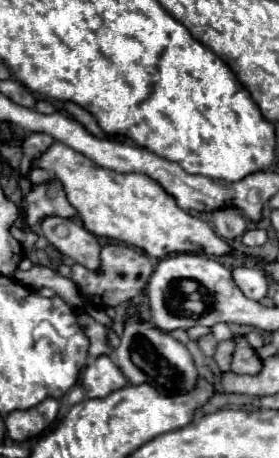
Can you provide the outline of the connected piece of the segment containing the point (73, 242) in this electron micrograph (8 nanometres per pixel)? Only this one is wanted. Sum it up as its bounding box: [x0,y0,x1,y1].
[41,217,101,273]

